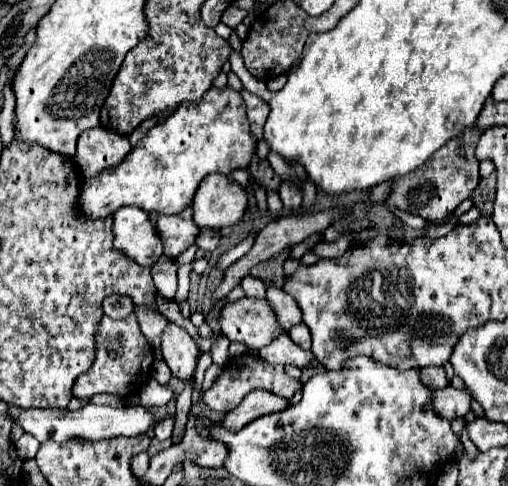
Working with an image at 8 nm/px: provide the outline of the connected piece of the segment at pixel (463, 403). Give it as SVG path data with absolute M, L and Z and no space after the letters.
M451 385L433 393L433 407L437 407L449 421L453 417L465 417L471 411L471 401L473 395L469 389L455 389Z

